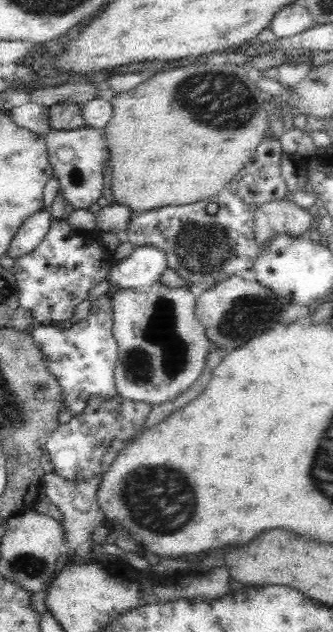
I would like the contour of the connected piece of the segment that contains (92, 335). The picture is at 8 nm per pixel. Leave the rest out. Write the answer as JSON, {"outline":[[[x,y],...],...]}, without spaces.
{"outline":[[[111,298],[99,299],[99,308],[91,308],[87,318],[71,328],[61,330],[51,323],[35,325],[30,329],[34,343],[42,350],[46,370],[62,388],[62,400],[73,415],[81,414],[92,396],[110,398],[116,395],[114,368],[118,361],[118,344],[114,339]]]}

